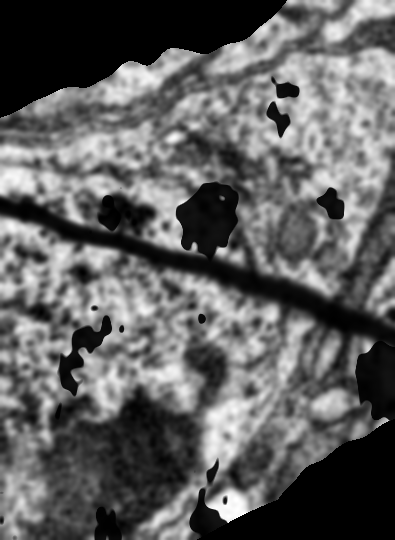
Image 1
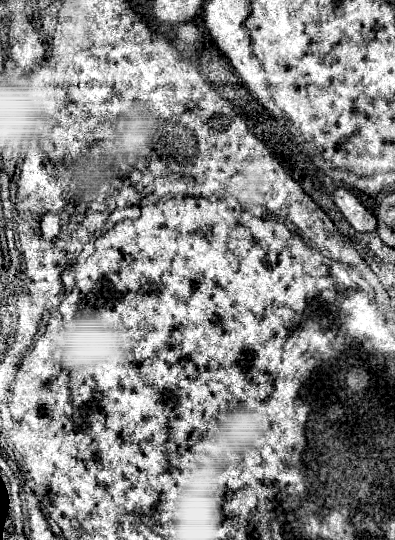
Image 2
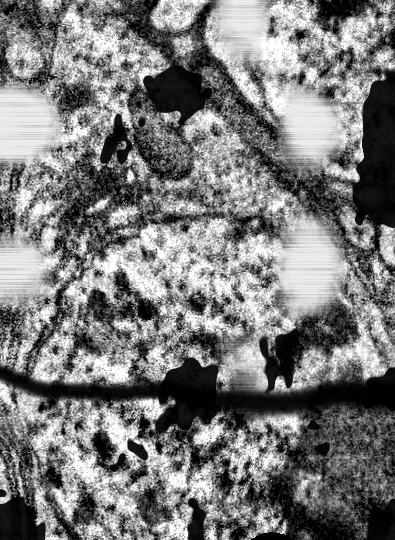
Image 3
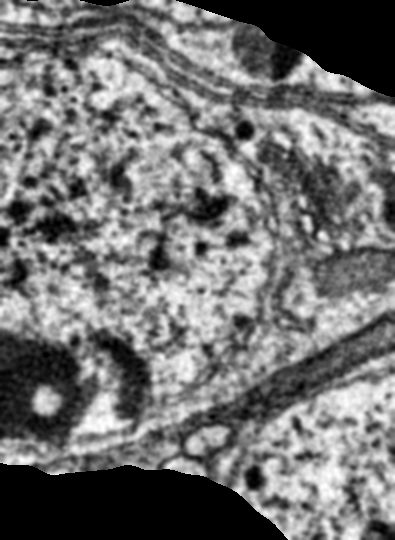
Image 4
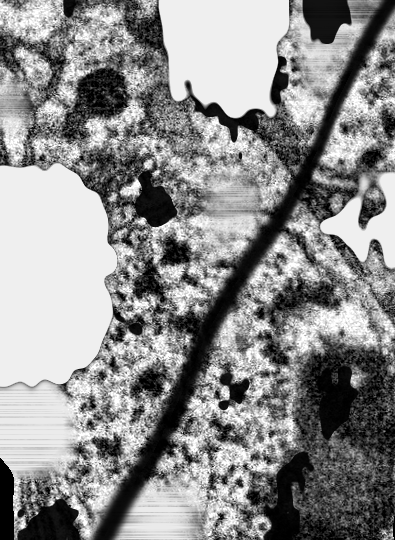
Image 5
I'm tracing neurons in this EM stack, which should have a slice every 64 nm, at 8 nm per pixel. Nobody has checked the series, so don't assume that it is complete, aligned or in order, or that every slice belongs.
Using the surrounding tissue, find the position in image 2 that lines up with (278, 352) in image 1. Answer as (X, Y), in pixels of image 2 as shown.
(329, 251)

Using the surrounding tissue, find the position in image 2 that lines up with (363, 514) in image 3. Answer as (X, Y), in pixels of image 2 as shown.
(360, 539)

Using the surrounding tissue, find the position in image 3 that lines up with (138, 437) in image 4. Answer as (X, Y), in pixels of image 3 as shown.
(371, 306)

